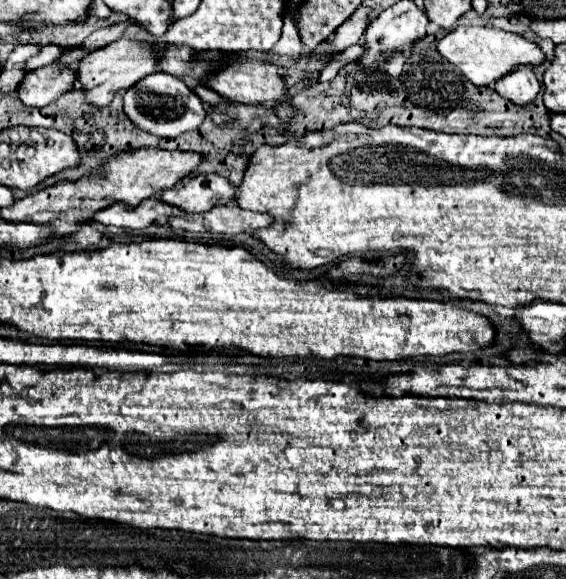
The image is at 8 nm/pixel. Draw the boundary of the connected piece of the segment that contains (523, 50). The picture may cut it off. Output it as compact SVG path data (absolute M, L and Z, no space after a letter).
M460 25L454 31L450 31L446 37L438 41L438 53L448 63L456 65L468 81L480 87L498 81L500 77L504 77L504 73L512 71L516 65L538 65L546 61L542 49L536 43L530 43L514 33L478 27L478 25Z

